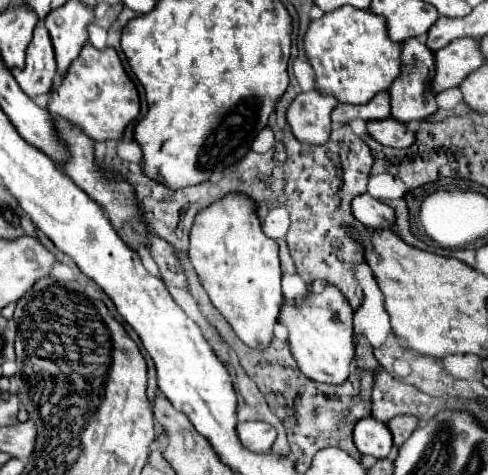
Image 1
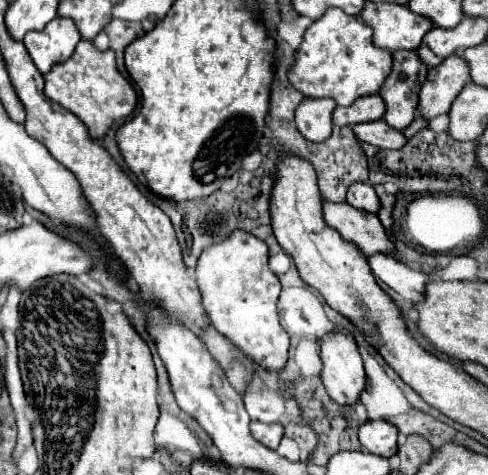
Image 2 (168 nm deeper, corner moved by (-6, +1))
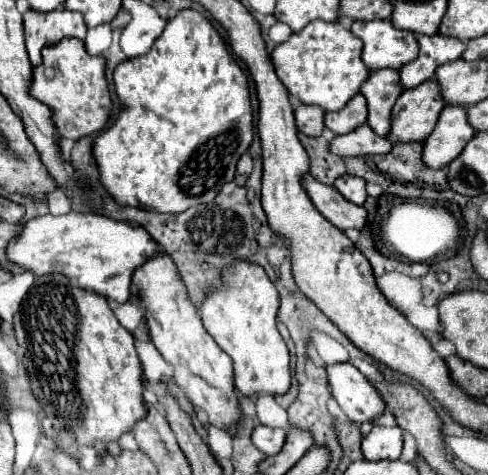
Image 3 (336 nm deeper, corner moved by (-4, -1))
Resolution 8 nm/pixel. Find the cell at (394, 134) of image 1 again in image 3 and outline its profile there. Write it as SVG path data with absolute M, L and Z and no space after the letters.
M364 123L346 135L336 135L328 149L332 155L346 159L360 155L386 155L386 151L392 149L392 143L386 137L374 135L374 131Z

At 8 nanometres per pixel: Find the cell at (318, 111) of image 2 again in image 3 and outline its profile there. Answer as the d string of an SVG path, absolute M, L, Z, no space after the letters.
M300 105L294 111L296 115L296 127L300 133L308 137L318 137L324 129L324 111L320 107L306 107Z

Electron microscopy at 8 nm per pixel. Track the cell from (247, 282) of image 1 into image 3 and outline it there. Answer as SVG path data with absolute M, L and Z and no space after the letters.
M250 263L228 267L222 271L222 281L222 291L214 291L206 297L200 317L204 329L234 363L236 389L244 397L258 393L268 393L272 397L284 395L290 389L290 353L276 329L278 291L274 291L262 267Z

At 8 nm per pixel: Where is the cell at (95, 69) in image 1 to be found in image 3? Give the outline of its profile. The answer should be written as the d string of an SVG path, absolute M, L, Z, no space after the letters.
M64 37L52 47L42 49L42 63L32 67L30 95L52 109L52 121L64 139L80 139L98 133L108 123L110 95L104 77L104 57L86 55L84 43L76 37Z

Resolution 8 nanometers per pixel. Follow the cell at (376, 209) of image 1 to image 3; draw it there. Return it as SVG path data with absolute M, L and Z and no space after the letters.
M346 173L346 175L342 175L342 177L338 177L338 179L334 181L334 187L336 187L348 201L352 201L352 203L356 203L356 205L362 205L362 203L366 201L366 189L364 189L364 185L366 185L364 179L360 179L360 177L356 177L356 175L350 175L350 173Z

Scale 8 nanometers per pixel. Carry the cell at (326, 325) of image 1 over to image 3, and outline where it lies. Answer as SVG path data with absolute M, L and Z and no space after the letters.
M352 363L328 365L326 371L330 379L332 397L354 423L370 423L382 415L382 397Z

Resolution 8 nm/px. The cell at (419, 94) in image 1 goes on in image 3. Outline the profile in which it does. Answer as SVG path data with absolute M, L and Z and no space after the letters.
M374 71L374 75L362 83L360 93L368 105L366 123L376 135L386 137L390 131L390 111L402 93L398 87L398 71Z

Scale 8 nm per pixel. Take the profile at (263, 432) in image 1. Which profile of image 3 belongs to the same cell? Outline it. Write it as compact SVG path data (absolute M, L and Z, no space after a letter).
M258 425L252 433L252 443L264 453L264 455L276 455L286 439L286 431L284 429L272 429L272 427L264 427Z

